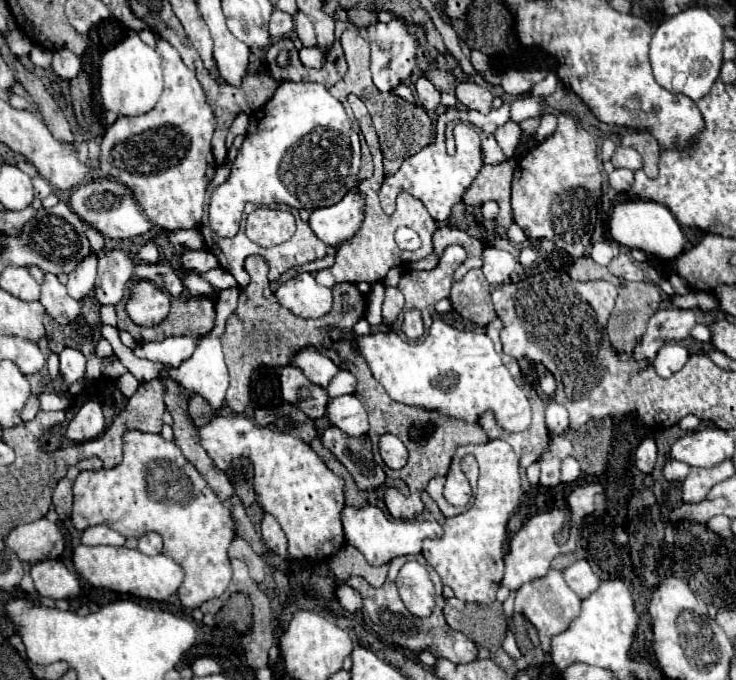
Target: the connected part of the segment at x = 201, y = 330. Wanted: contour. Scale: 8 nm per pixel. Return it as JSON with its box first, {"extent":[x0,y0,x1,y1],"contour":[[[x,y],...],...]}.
{"extent":[117,297,215,343],"contour":[[[171,297],[171,311],[157,327],[139,327],[127,313],[117,313],[117,327],[127,331],[137,343],[163,341],[167,337],[205,335],[215,323],[215,305],[209,299],[175,299]]]}

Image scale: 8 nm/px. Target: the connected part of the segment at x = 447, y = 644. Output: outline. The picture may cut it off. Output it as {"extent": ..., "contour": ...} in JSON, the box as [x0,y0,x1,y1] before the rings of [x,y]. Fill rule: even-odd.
{"extent":[347,555,477,663],"contour":[[[409,555],[409,557],[395,557],[393,561],[389,561],[389,573],[387,579],[383,583],[383,587],[371,587],[365,579],[361,577],[351,577],[347,581],[349,587],[353,587],[355,591],[361,593],[363,597],[363,621],[379,635],[379,639],[387,645],[395,645],[395,647],[403,647],[403,649],[413,649],[413,653],[421,653],[421,651],[429,651],[433,653],[437,659],[449,659],[453,663],[471,663],[477,659],[477,643],[473,643],[469,637],[465,637],[461,631],[451,629],[449,625],[445,625],[445,617],[443,617],[443,595],[441,595],[441,581],[439,575],[433,571],[431,565],[427,565],[427,561],[423,559],[423,555]],[[407,561],[417,561],[421,563],[427,571],[429,577],[435,585],[435,609],[429,617],[413,617],[407,607],[403,605],[397,587],[395,587],[395,577],[399,573],[399,569],[403,567],[403,563]]]}

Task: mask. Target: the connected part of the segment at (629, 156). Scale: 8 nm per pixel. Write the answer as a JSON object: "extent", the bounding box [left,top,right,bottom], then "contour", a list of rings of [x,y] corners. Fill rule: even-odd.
{"extent":[611,147,643,171],"contour":[[[617,147],[611,163],[617,169],[631,169],[631,171],[637,171],[637,169],[643,167],[641,155],[635,149],[631,149],[631,147]]]}

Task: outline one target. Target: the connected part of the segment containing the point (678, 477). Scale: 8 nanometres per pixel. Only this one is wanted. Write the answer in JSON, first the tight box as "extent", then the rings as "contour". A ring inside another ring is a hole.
{"extent":[665,461,689,481],"contour":[[[669,461],[665,465],[665,477],[669,481],[683,481],[687,475],[689,475],[689,465],[687,463],[681,463],[681,461]]]}

